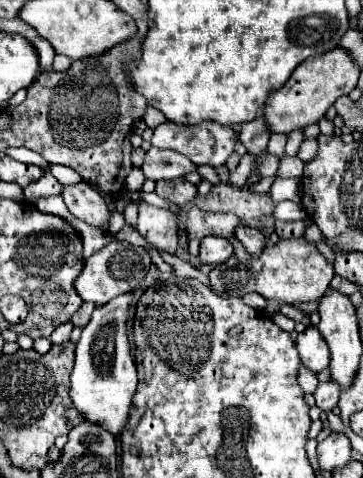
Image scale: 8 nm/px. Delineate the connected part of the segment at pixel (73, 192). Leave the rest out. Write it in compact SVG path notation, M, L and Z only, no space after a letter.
M88 182L62 186L62 198L68 210L86 224L92 224L96 228L106 228L110 224L106 200Z

